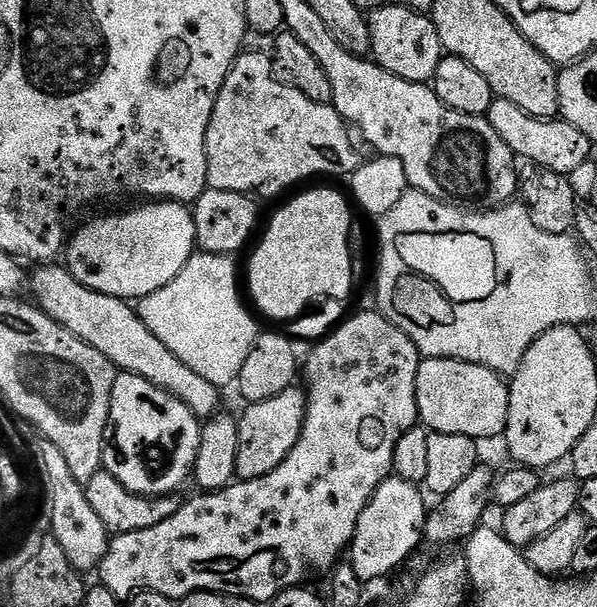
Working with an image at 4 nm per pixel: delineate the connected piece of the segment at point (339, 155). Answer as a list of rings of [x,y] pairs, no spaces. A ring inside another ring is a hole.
[[[246,51],[234,60],[234,66],[228,71],[212,111],[212,119],[208,123],[206,184],[211,189],[245,193],[263,199],[274,197],[292,188],[297,181],[306,181],[309,177],[345,178],[355,173],[360,164],[358,149],[353,140],[355,138],[351,126],[342,120],[333,104],[312,103],[308,95],[300,95],[300,91],[275,79],[274,63],[267,54],[265,57],[262,53]]]

